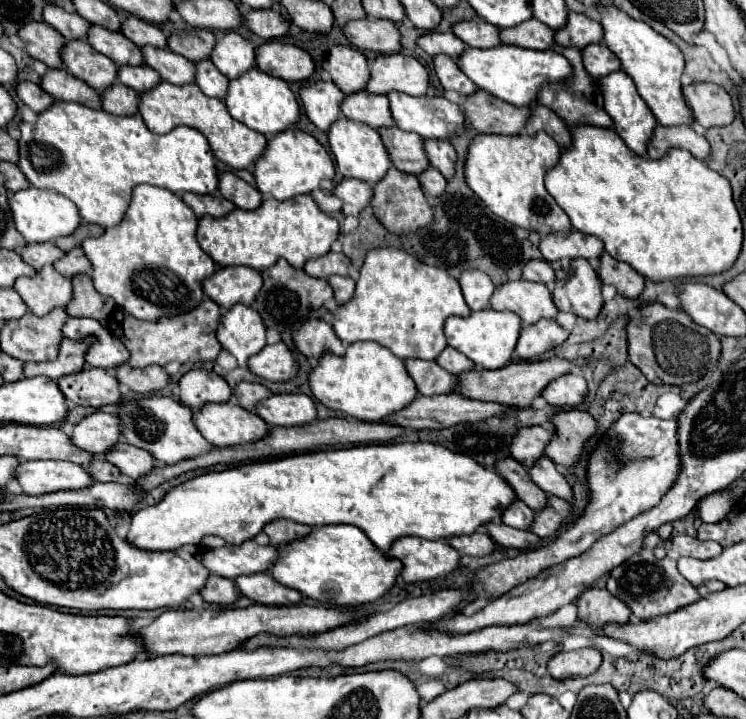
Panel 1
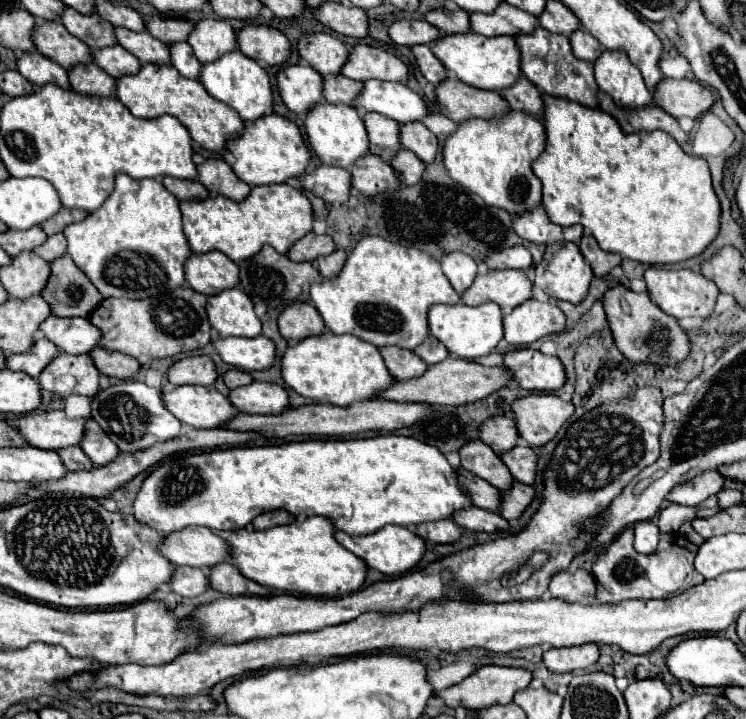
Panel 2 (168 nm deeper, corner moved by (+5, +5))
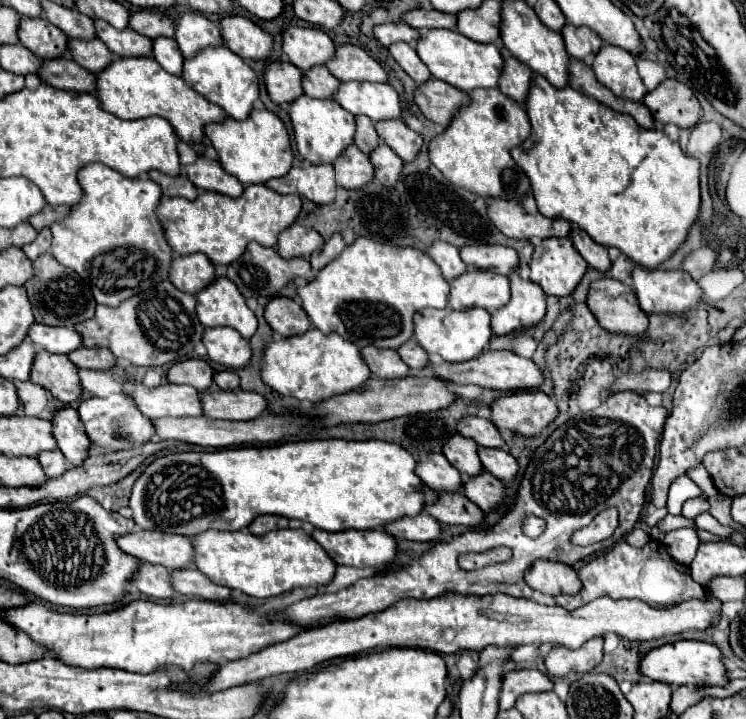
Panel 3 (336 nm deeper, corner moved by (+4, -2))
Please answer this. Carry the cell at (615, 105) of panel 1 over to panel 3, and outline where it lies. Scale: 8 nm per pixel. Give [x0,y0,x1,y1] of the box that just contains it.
[591,44,647,102]

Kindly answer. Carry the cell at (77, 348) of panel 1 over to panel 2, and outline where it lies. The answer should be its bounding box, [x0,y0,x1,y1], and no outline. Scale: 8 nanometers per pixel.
[6,339,58,377]

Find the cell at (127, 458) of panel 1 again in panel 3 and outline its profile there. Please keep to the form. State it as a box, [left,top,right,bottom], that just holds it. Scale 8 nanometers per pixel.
[53,408,91,466]

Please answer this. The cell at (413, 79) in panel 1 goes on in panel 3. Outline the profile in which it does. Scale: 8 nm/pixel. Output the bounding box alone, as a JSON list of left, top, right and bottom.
[327,44,387,82]

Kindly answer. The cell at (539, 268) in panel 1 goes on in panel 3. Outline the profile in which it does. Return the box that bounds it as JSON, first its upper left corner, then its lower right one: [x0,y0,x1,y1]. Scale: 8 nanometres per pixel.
[461,246,519,276]

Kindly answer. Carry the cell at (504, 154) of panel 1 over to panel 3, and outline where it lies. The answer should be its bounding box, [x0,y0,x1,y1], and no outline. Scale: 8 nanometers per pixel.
[429,90,531,200]

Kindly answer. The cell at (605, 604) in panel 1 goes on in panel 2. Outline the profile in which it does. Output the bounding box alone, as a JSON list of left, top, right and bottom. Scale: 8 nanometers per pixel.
[548,569,596,603]

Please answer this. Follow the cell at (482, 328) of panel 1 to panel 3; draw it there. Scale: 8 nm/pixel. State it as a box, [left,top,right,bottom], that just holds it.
[415,308,491,362]

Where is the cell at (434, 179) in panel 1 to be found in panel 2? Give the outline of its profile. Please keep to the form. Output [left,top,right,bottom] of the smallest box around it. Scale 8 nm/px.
[390,149,424,185]

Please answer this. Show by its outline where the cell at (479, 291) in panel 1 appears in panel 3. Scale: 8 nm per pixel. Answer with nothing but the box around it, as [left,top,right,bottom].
[429,242,467,282]

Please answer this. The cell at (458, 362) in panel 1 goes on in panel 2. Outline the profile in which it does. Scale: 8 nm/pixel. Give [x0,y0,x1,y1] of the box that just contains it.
[414,337,448,365]

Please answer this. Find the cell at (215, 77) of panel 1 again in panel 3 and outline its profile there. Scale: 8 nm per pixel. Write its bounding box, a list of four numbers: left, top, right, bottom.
[153,38,183,74]

